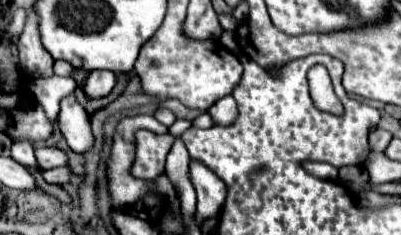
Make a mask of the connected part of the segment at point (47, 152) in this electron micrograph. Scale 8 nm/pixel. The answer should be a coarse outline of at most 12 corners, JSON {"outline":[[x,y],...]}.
{"outline":[[36,148],[40,170],[66,166],[66,154],[58,148]]}

